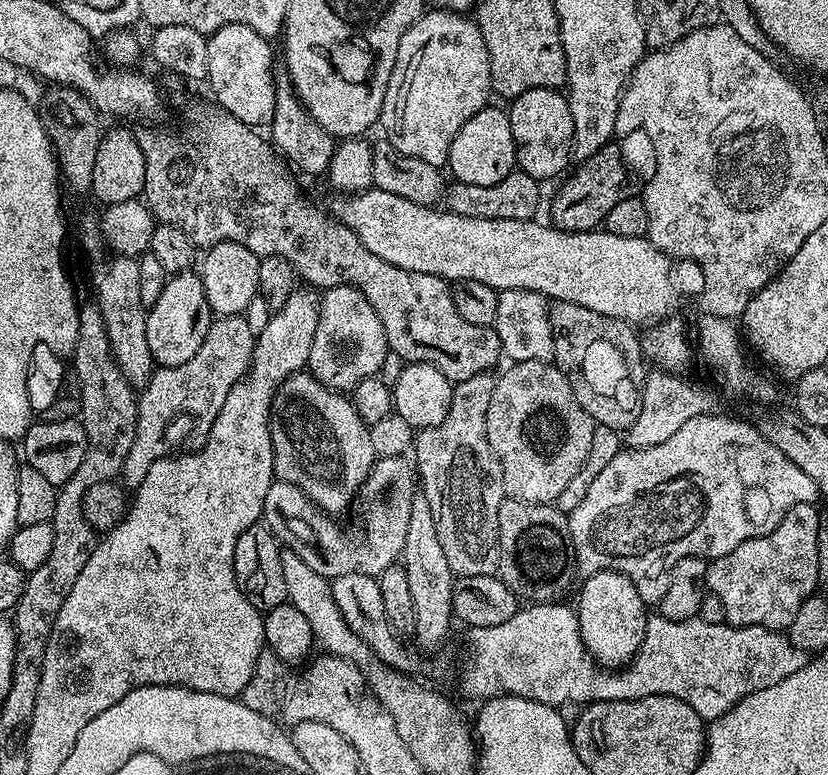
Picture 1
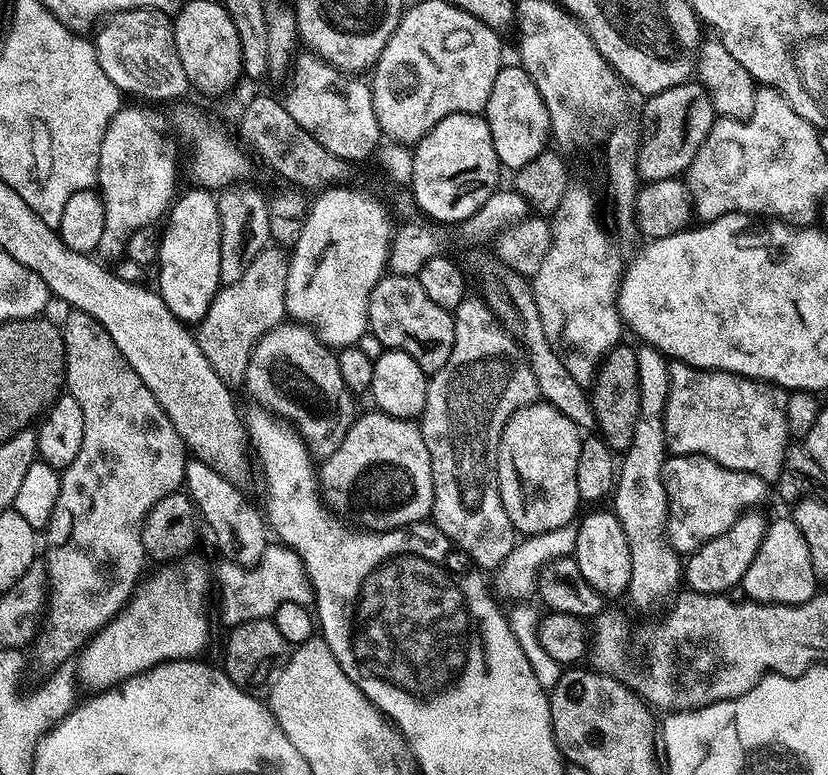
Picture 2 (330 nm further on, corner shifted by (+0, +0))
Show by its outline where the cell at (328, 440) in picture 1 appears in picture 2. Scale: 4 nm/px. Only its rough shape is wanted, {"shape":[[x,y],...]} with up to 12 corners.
{"shape":[[285,322],[252,348],[243,387],[309,451],[358,415],[336,352]]}

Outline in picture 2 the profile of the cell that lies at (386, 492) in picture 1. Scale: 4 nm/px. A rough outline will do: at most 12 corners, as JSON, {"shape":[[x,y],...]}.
{"shape":[[357,415],[318,475],[327,503],[385,532],[431,517],[416,420]]}

